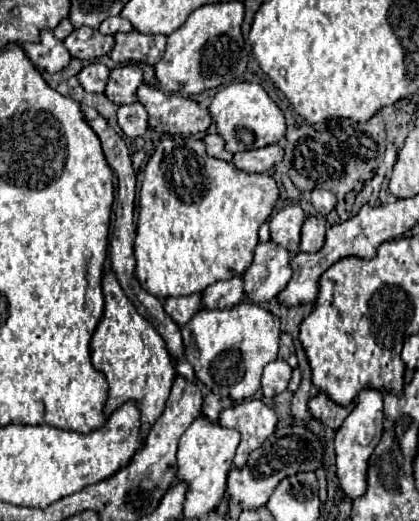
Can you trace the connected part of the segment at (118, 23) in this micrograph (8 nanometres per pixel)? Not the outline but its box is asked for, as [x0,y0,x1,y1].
[99,16,133,34]

